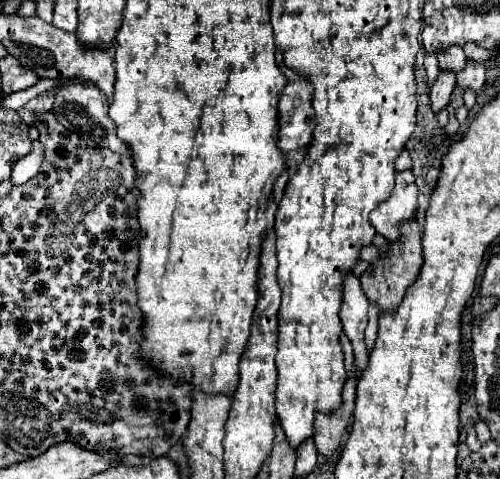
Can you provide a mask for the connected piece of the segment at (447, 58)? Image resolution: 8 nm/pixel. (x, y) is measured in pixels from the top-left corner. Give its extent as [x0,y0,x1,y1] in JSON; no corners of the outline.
[437,46,465,72]

